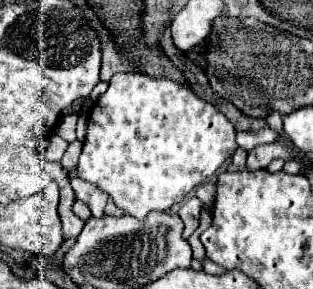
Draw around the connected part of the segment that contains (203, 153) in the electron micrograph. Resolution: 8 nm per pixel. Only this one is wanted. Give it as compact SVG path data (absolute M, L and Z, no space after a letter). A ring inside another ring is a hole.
M120 72L120 74L112 76L108 90L98 98L98 102L94 102L94 106L88 114L88 132L86 132L86 138L84 138L84 150L82 150L80 160L78 160L78 172L84 180L88 180L88 182L96 184L100 190L104 190L114 200L114 204L118 208L122 208L126 214L142 220L152 210L168 212L174 204L182 202L196 186L204 184L236 152L236 148L238 148L236 146L236 128L232 126L232 122L216 106L198 98L188 86L184 86L180 82L174 82L174 80L154 80L154 78L142 76L138 72Z

